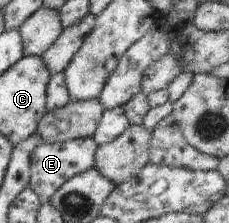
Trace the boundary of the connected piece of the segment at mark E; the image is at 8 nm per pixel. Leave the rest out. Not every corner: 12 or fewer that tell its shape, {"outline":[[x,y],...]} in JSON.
{"outline":[[92,137],[41,143],[28,187],[43,201],[95,168]]}

